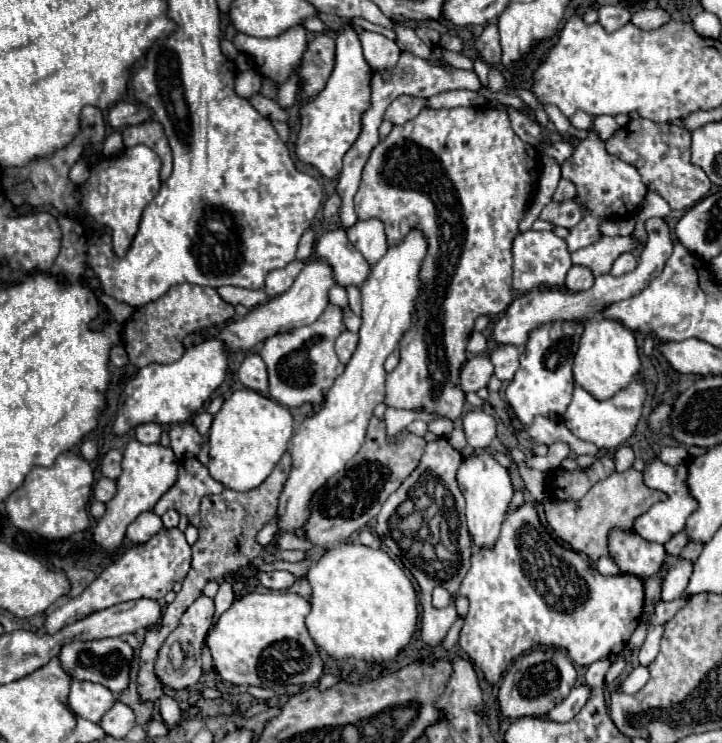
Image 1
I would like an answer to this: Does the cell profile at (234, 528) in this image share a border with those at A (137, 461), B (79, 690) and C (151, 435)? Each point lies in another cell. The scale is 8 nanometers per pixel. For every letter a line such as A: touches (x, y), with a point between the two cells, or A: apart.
A: apart
B: apart
C: apart

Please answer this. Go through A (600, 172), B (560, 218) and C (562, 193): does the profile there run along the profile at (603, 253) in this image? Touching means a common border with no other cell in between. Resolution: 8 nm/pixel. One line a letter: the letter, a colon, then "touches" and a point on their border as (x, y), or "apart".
A: touches (586, 246)
B: apart
C: apart

